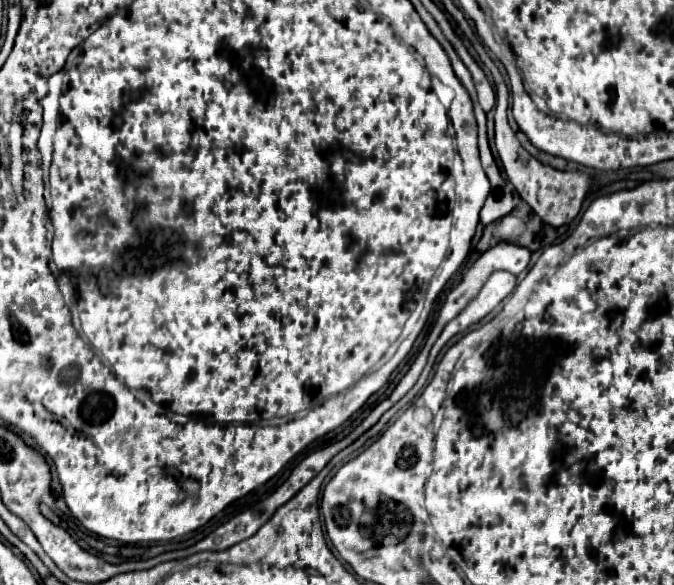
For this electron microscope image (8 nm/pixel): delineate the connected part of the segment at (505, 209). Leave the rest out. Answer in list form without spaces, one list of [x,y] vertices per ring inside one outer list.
[[[476,118],[478,120],[478,142],[480,142],[480,160],[482,160],[482,166],[484,166],[484,172],[492,184],[492,190],[480,210],[480,222],[486,226],[502,216],[506,216],[512,208],[514,208],[514,198],[512,198],[512,192],[510,192],[510,186],[508,182],[502,178],[500,174],[500,168],[490,152],[490,146],[488,146],[488,138],[486,138],[486,118]]]

